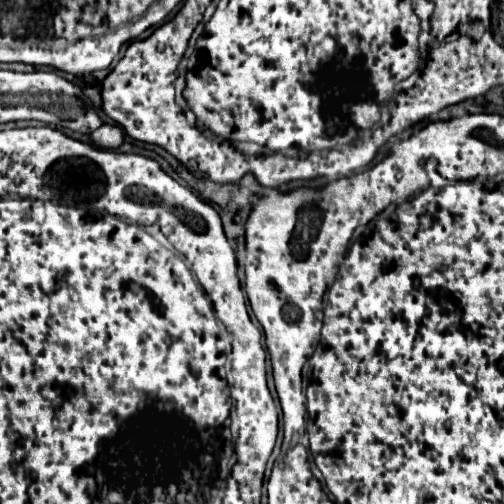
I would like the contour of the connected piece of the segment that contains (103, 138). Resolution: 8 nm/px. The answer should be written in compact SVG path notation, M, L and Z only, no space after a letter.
M104 124L92 132L92 140L102 148L115 150L124 142L124 132L117 124Z

